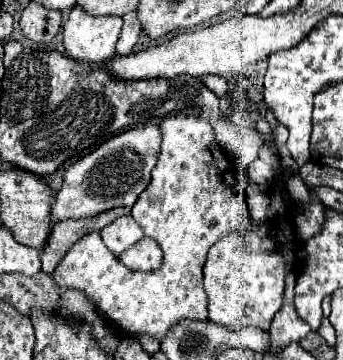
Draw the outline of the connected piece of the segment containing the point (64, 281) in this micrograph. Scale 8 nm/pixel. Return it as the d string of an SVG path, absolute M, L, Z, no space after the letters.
M172 116L164 118L160 124L162 130L162 152L152 172L152 180L138 196L132 206L132 217L148 236L158 244L164 244L164 262L154 272L138 272L122 266L122 262L104 246L100 232L90 232L82 236L60 260L60 264L50 274L60 290L76 288L86 294L94 304L96 312L108 322L118 326L124 334L136 338L148 334L156 340L162 340L176 324L182 320L206 320L206 292L202 286L202 268L210 246L232 234L234 230L246 230L250 224L250 212L246 206L246 194L238 188L238 180L230 168L226 154L214 140L210 124L200 116Z

